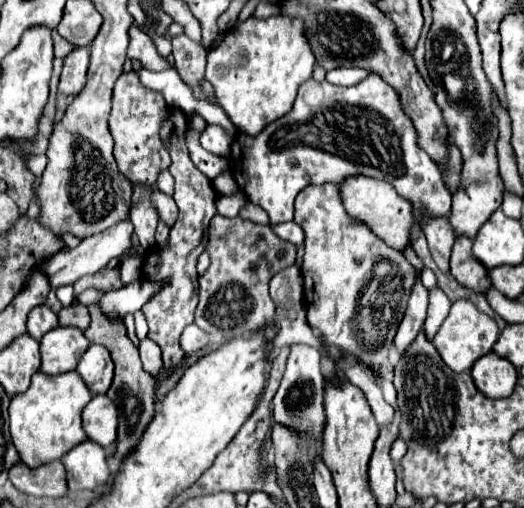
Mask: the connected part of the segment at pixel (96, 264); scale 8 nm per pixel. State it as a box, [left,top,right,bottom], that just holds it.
[39,219,133,287]

